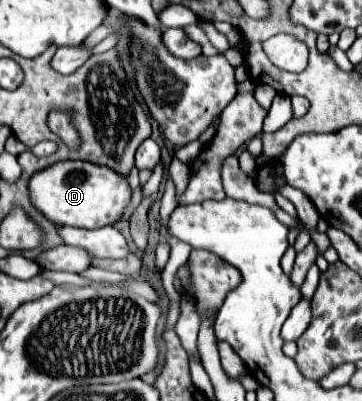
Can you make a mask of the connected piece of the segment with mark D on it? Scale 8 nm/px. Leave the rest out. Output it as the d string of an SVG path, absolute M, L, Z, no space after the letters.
M65 160L51 164L31 176L29 198L31 204L57 226L101 228L119 220L125 206L129 204L131 188L127 178L111 172L109 168L83 160Z

